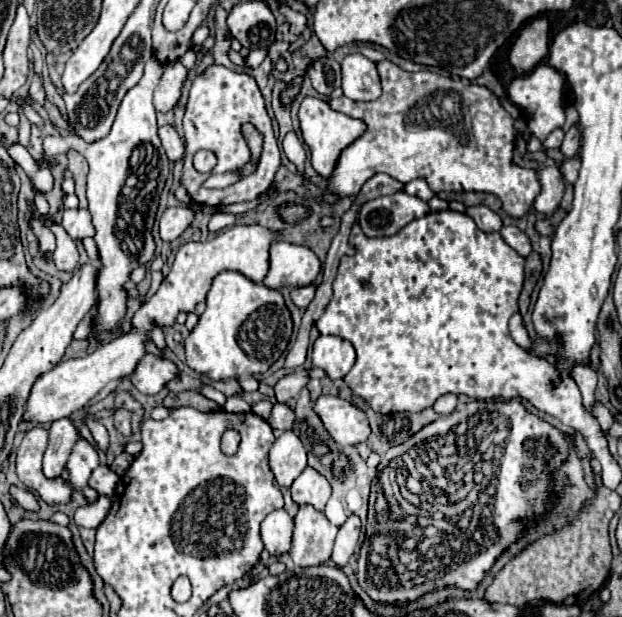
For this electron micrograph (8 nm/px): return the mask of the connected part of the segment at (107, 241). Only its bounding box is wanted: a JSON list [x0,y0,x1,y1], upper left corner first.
[44,58,170,332]

